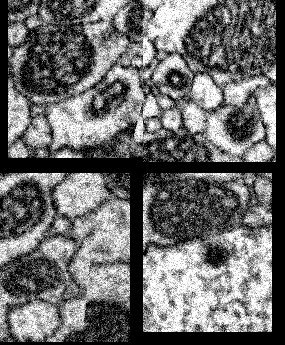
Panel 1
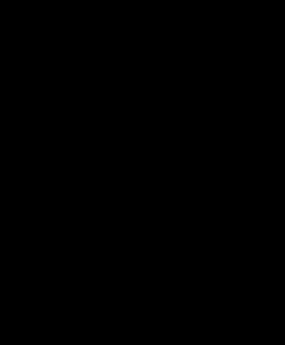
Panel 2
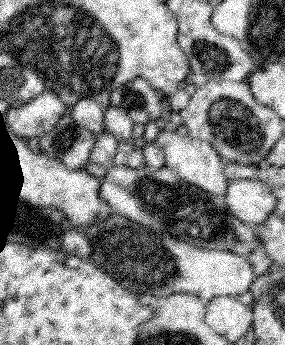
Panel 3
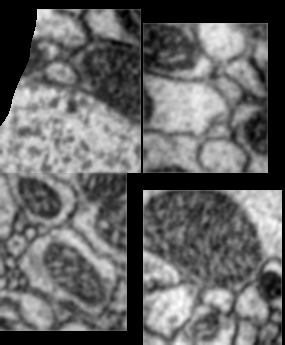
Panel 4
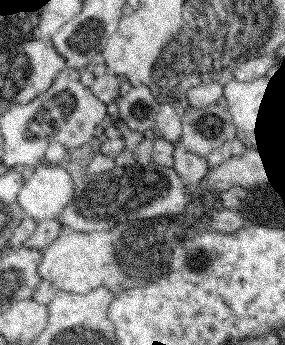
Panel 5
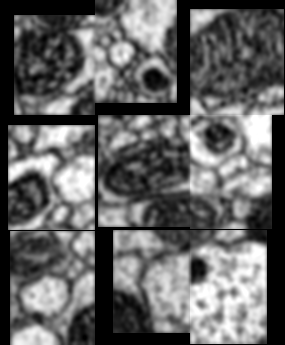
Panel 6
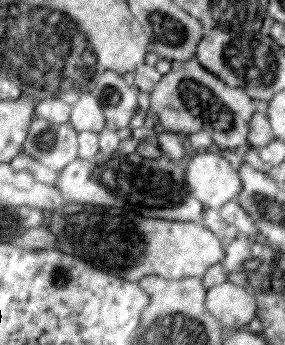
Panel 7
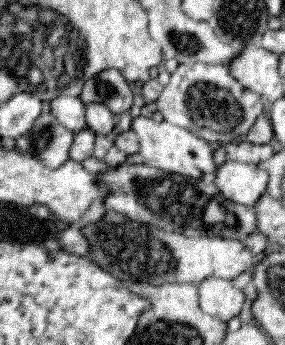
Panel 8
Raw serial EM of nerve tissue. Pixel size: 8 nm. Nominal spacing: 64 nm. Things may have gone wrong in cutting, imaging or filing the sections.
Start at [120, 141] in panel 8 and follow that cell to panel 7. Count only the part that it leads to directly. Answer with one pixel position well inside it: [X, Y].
[148, 150]

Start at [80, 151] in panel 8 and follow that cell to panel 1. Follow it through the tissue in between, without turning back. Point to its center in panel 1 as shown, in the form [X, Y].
[195, 119]

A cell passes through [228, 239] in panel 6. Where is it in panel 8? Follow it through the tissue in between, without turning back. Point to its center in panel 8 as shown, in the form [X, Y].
[71, 241]

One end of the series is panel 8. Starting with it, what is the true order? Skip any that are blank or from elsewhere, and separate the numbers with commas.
8, 3, 4, 7, 5, 6, 1

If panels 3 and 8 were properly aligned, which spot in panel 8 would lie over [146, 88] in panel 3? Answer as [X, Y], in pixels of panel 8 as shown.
[120, 79]

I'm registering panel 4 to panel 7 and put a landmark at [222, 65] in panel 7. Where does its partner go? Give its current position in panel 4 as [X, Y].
[88, 231]

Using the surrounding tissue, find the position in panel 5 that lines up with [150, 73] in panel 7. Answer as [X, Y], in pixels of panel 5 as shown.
[100, 86]

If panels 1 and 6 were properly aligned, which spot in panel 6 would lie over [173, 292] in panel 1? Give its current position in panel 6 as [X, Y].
[183, 295]

